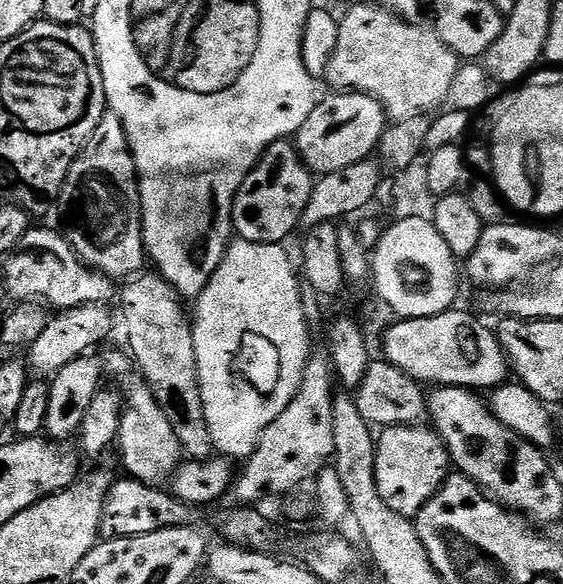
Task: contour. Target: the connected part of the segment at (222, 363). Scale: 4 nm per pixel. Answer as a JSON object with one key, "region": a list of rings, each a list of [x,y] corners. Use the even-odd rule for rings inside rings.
{"region":[[[233,240],[228,243],[228,251],[224,253],[224,259],[220,267],[214,272],[214,276],[208,281],[208,286],[202,291],[199,298],[195,299],[196,318],[191,319],[192,335],[194,336],[194,352],[198,356],[198,376],[200,377],[200,391],[202,392],[202,404],[206,408],[206,424],[210,428],[210,440],[213,447],[220,450],[219,453],[229,460],[246,460],[254,452],[254,448],[258,444],[258,440],[262,436],[262,432],[266,432],[266,428],[270,428],[270,424],[274,424],[274,420],[278,420],[278,416],[290,404],[290,400],[294,400],[294,396],[300,387],[302,380],[302,372],[306,368],[310,357],[310,349],[308,350],[308,341],[310,335],[308,333],[308,325],[306,324],[306,316],[302,312],[302,292],[300,284],[301,275],[292,267],[292,258],[284,251],[283,245],[271,242],[270,244],[262,244],[256,242],[246,242],[243,240]]]}

